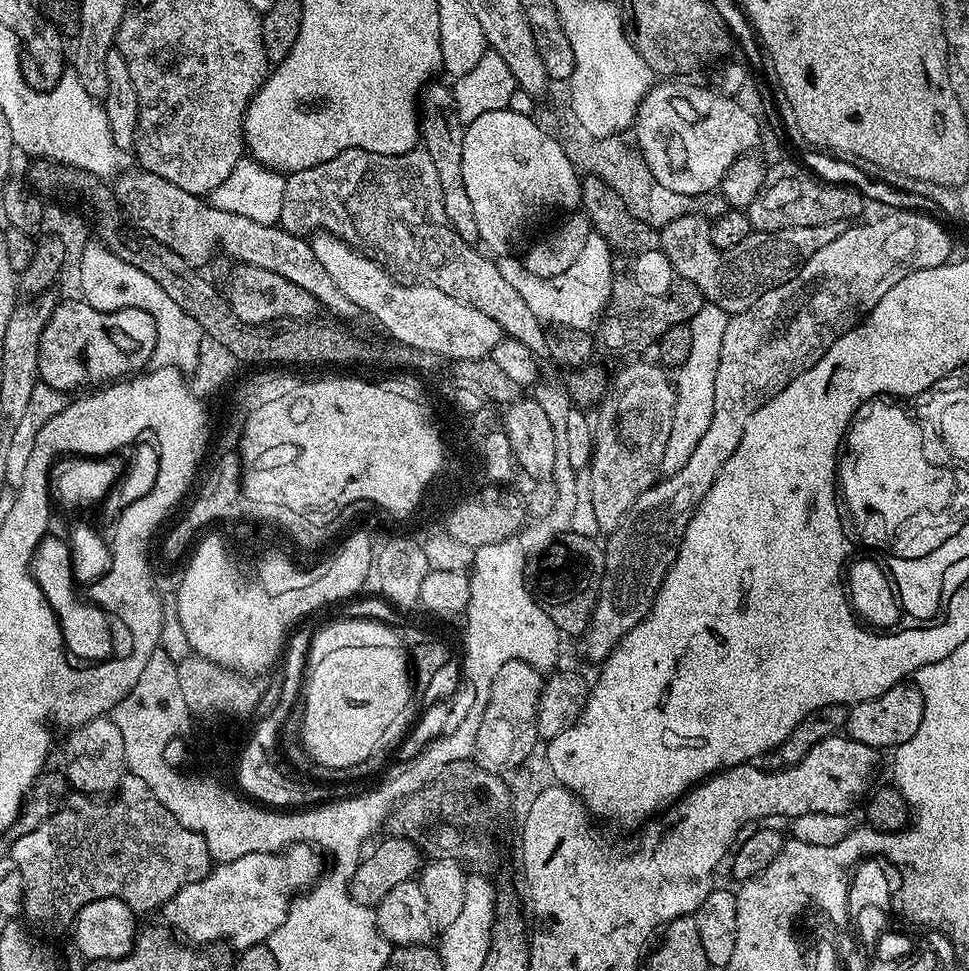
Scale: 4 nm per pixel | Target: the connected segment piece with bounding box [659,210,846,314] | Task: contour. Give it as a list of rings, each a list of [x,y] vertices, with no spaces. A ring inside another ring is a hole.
[[[689,210],[659,229],[660,245],[677,274],[694,282],[707,303],[729,314],[754,306],[762,294],[782,286],[804,263],[814,258],[826,242],[834,242],[846,227],[845,221],[838,220],[822,226],[794,226],[773,232],[753,230],[738,246],[718,250],[714,242],[710,242],[706,220],[694,212]]]

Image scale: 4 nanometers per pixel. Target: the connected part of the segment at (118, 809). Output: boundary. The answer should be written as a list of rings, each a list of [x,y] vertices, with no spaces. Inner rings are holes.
[[[131,774],[125,775],[120,782],[118,791],[111,798],[93,798],[88,794],[69,795],[64,803],[61,804],[60,809],[52,817],[48,818],[46,822],[42,822],[30,834],[22,834],[20,838],[10,844],[10,855],[14,862],[18,862],[18,866],[22,870],[22,886],[24,887],[23,915],[25,917],[29,916],[37,924],[37,926],[35,925],[37,929],[45,928],[48,932],[64,933],[71,929],[76,916],[82,910],[82,906],[86,906],[90,902],[101,900],[107,896],[116,896],[119,900],[125,900],[132,907],[133,912],[143,914],[143,912],[150,911],[151,908],[159,909],[178,890],[182,890],[182,886],[206,878],[206,874],[211,872],[214,867],[214,861],[204,837],[199,832],[179,824],[170,814],[170,810],[154,796],[150,786],[146,786],[146,782],[142,778]]]

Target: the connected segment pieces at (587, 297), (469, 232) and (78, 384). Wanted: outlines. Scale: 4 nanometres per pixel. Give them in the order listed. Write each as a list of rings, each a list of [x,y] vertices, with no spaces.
[[[592,234],[578,252],[577,258],[562,274],[541,279],[537,288],[524,292],[524,301],[541,322],[561,328],[588,330],[604,315],[604,307],[612,296],[612,252],[608,241]]]
[[[429,83],[424,89],[420,102],[420,139],[424,151],[430,154],[435,168],[438,170],[438,178],[442,182],[442,202],[446,206],[446,218],[454,226],[454,230],[459,236],[470,245],[475,245],[479,241],[478,226],[474,222],[474,210],[470,207],[470,198],[466,195],[466,184],[462,182],[462,138],[466,125],[459,120],[455,110],[454,94],[452,88],[447,84]]]
[[[83,298],[64,300],[52,308],[46,330],[42,330],[42,342],[38,346],[39,379],[65,394],[71,394],[75,388],[84,388],[87,384],[104,386],[109,382],[120,382],[133,374],[143,373],[149,367],[155,345],[156,323],[146,310],[119,308],[117,312],[103,312],[90,306]]]

